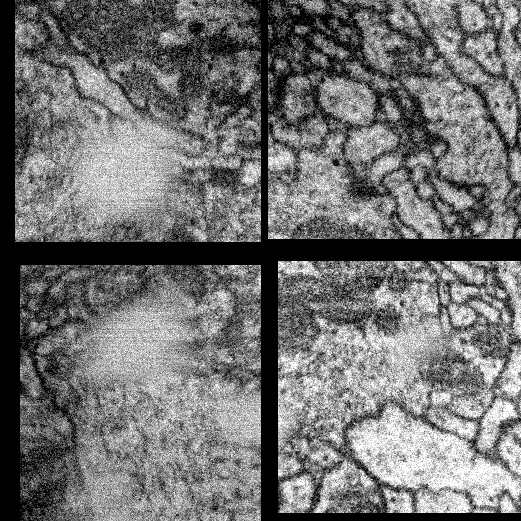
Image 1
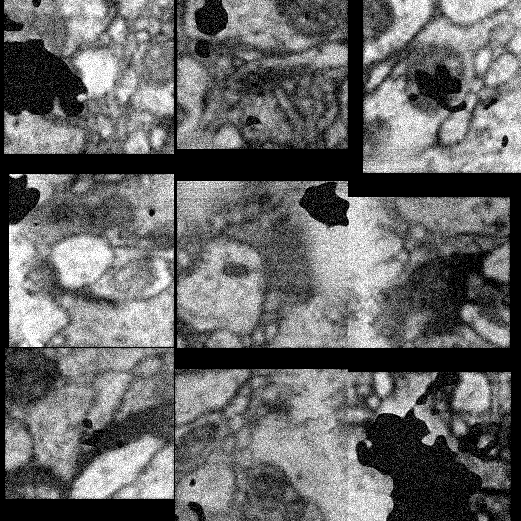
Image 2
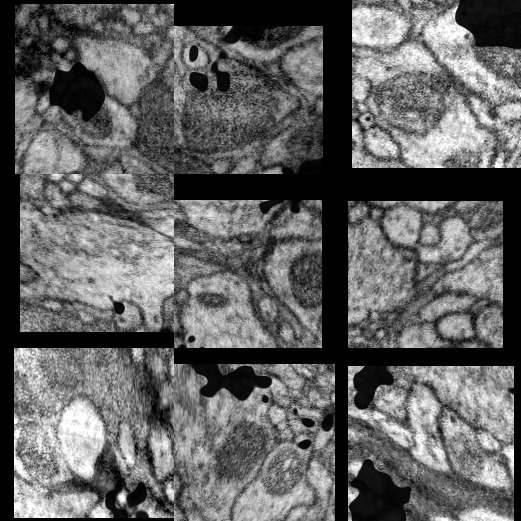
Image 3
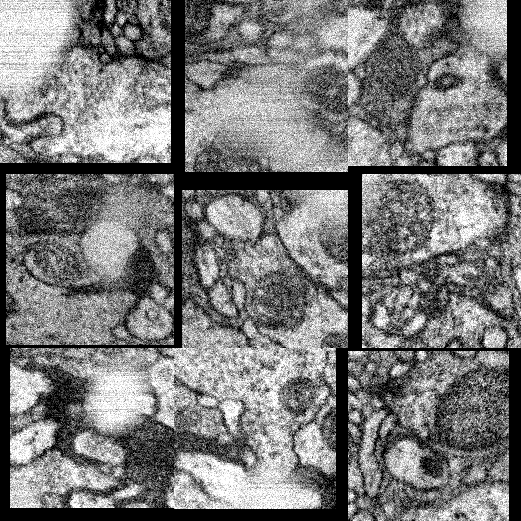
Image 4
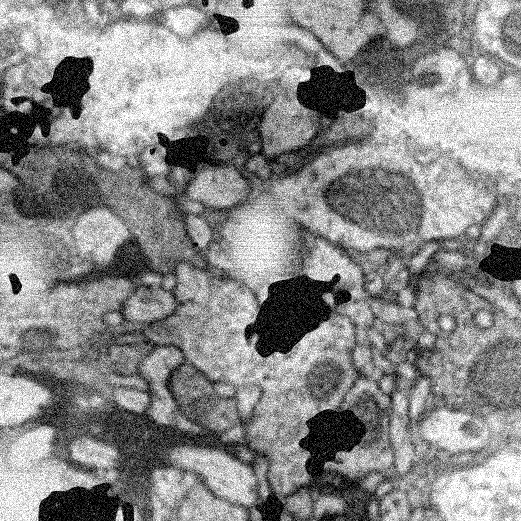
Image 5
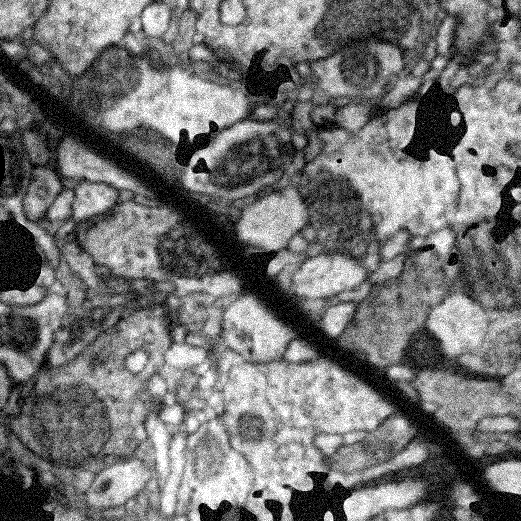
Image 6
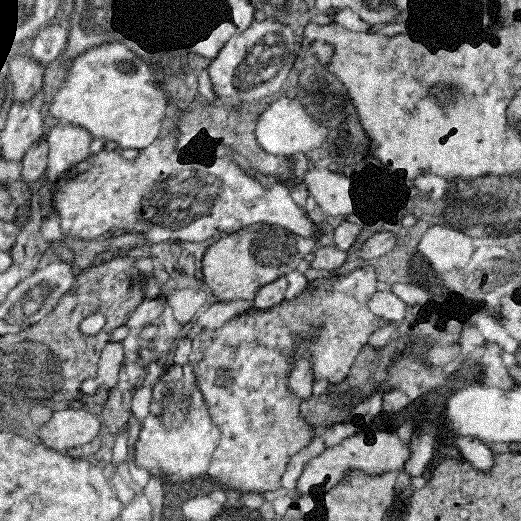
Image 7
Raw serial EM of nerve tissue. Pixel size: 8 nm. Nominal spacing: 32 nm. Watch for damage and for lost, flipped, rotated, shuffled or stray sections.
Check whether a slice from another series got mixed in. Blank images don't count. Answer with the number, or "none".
1

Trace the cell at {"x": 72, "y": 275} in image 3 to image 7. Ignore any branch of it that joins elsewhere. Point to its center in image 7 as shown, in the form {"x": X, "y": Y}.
{"x": 423, "y": 104}

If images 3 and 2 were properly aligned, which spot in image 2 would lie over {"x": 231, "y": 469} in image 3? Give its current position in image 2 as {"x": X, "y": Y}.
{"x": 35, "y": 389}

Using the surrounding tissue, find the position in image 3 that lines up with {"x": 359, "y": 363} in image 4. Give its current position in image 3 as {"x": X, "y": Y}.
{"x": 302, "y": 391}

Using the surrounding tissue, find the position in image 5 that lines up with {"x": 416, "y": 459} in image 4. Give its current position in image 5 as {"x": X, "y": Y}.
{"x": 452, "y": 424}

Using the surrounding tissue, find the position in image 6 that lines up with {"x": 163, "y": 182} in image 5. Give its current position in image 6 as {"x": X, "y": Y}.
{"x": 388, "y": 264}

